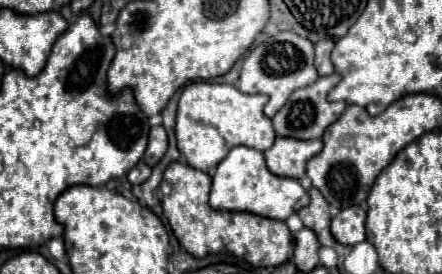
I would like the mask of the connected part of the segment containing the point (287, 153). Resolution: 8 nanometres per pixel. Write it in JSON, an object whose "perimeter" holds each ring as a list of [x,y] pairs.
{"perimeter":[[[277,137],[273,147],[265,151],[265,161],[271,173],[279,177],[301,179],[305,175],[305,163],[323,149],[321,139],[297,141],[293,137]]]}

